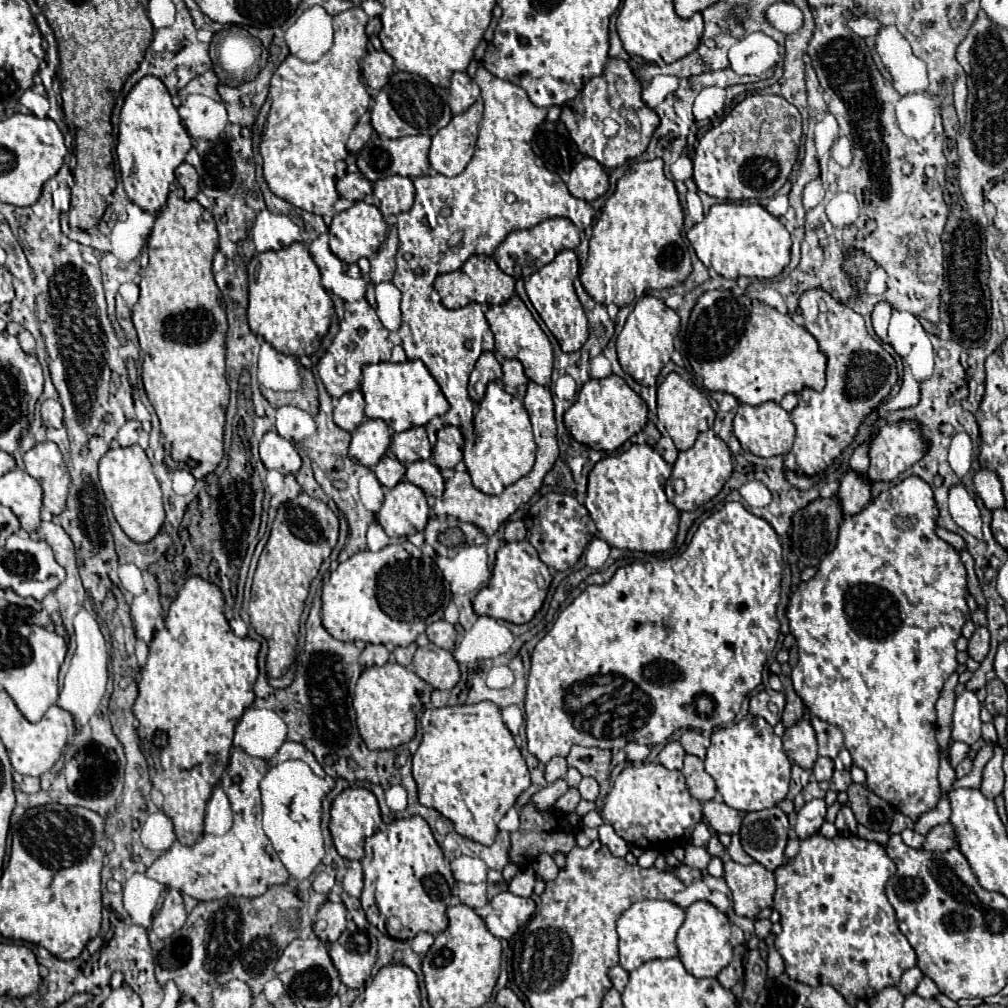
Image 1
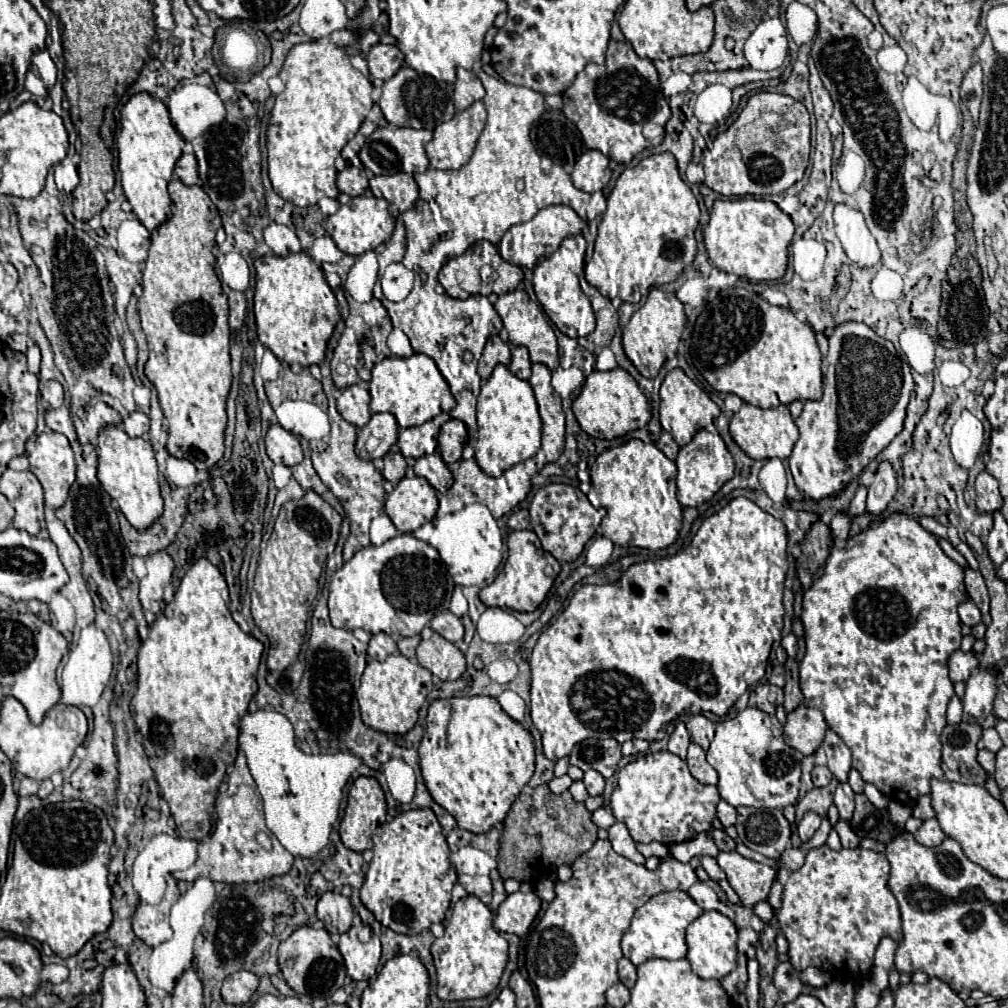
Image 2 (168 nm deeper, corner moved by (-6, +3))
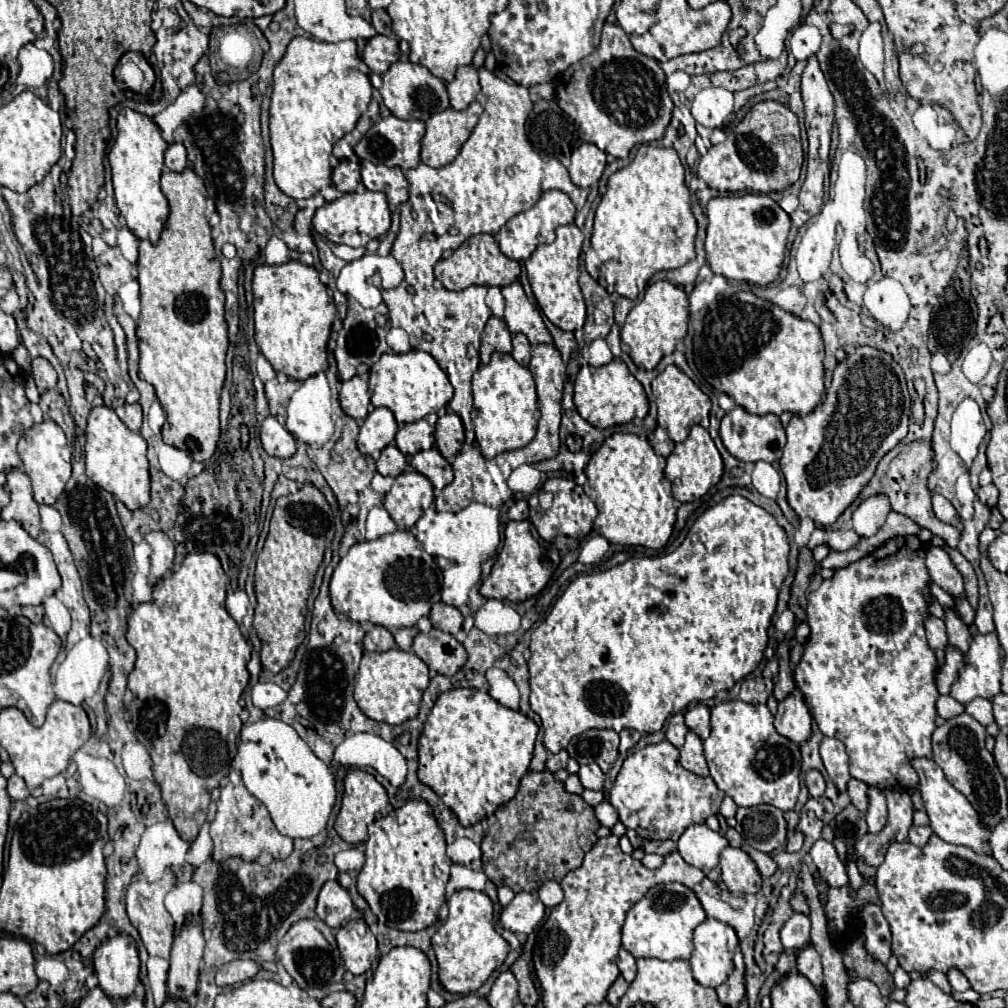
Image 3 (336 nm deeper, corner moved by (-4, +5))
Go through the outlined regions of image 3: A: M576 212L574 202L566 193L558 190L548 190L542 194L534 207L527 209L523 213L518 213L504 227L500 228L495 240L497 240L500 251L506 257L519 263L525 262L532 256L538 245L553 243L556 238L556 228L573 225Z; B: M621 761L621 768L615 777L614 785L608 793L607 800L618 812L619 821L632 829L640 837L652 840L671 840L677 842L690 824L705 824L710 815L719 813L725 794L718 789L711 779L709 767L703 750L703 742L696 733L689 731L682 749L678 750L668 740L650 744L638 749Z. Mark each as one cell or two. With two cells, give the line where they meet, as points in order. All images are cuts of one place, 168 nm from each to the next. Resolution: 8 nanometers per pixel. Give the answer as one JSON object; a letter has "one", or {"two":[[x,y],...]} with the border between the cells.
{"A":"one","B":{"two":[[679,750],[678,759],[685,768],[699,776],[708,777]]}}

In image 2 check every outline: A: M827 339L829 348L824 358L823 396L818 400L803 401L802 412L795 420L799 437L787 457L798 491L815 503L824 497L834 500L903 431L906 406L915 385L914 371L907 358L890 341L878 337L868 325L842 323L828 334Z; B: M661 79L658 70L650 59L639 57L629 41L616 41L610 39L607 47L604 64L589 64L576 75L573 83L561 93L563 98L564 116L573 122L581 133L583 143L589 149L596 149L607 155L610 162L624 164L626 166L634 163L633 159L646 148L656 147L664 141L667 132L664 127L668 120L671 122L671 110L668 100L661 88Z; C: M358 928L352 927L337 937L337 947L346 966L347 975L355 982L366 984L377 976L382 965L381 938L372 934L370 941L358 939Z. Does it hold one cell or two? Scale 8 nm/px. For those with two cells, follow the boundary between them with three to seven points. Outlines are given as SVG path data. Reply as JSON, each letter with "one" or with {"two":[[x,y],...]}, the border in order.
{"A":"one","B":"one","C":"one"}

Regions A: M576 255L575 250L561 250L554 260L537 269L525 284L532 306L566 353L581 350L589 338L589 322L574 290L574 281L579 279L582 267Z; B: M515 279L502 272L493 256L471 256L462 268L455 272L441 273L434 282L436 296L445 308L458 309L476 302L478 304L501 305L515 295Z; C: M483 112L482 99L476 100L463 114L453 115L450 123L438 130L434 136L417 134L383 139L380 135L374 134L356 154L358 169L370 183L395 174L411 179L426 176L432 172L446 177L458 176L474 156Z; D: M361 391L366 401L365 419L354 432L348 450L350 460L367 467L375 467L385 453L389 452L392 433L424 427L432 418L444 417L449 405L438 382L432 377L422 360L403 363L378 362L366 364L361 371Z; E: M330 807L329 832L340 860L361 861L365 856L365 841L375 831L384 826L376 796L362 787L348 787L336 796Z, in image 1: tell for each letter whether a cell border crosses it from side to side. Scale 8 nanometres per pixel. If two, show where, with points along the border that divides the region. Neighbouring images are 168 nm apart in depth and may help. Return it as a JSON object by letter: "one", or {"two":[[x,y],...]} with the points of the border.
{"A":"one","B":"one","C":{"two":[[431,136],[428,159],[432,171]]},"D":{"two":[[367,419],[381,419],[392,432]]},"E":"one"}

